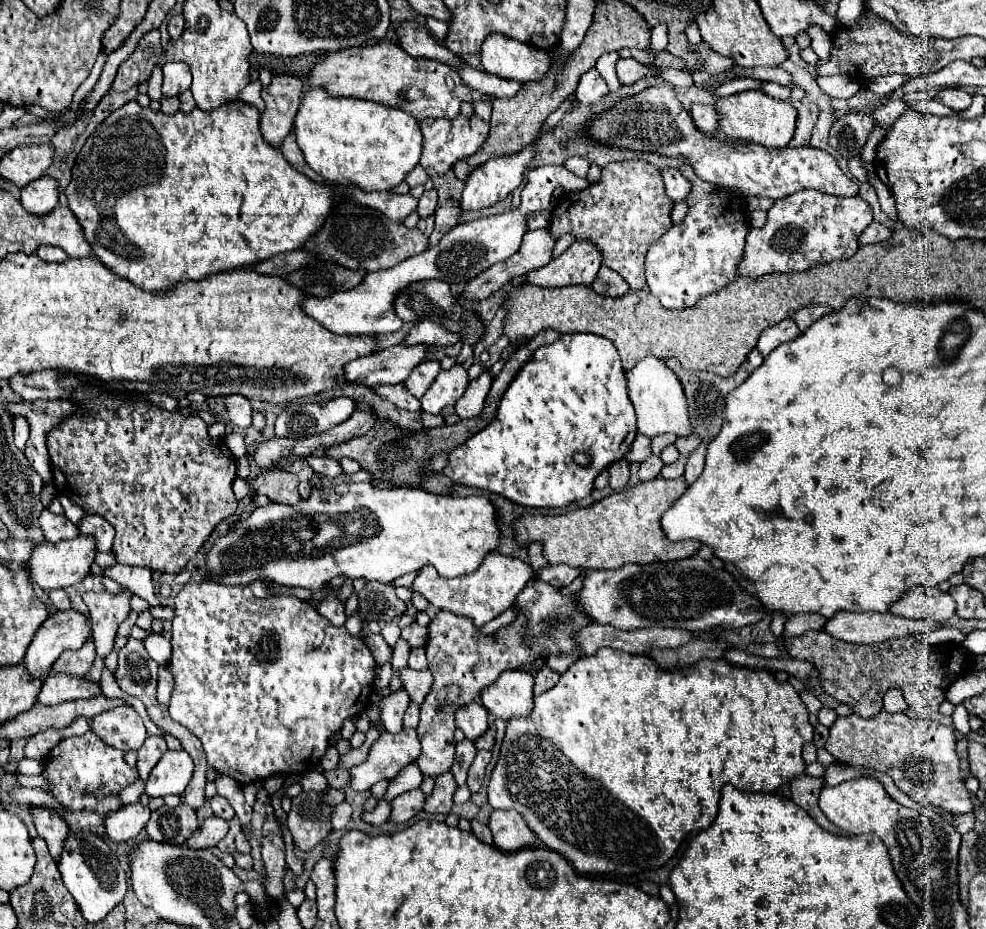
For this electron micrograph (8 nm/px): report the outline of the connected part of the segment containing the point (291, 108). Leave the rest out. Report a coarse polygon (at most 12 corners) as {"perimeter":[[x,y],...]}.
{"perimeter":[[294,74],[272,76],[264,86],[260,130],[280,146],[304,92]]}

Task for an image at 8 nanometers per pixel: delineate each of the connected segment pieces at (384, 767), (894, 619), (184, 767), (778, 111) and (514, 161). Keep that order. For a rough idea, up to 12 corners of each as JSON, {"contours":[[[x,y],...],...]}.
{"contours":[[[414,728],[382,732],[366,762],[350,770],[352,790],[392,780],[414,762]],[[838,610],[824,630],[854,644],[884,642],[912,632],[930,634],[938,622],[890,612]],[[168,750],[146,796],[182,796],[194,774],[186,750]],[[762,90],[718,98],[718,130],[786,148],[796,124],[790,102]],[[522,150],[478,166],[462,192],[464,210],[494,206],[522,182]]]}

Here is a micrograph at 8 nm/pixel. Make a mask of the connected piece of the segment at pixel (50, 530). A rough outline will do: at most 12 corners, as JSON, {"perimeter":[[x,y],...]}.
{"perimeter":[[48,510],[40,514],[40,528],[48,542],[78,536],[78,526]]}

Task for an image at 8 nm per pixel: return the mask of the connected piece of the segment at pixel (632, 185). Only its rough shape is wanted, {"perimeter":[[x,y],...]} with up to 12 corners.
{"perimeter":[[644,160],[562,194],[550,232],[602,252],[632,290],[670,230],[672,200]]}

